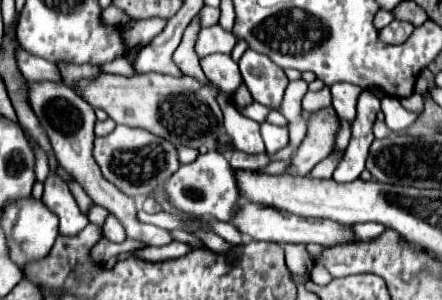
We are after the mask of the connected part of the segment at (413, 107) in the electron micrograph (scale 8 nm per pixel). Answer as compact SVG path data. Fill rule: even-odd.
M413 93L411 97L405 97L405 101L401 101L401 105L409 111L417 111L421 113L423 111L423 97L419 93Z

